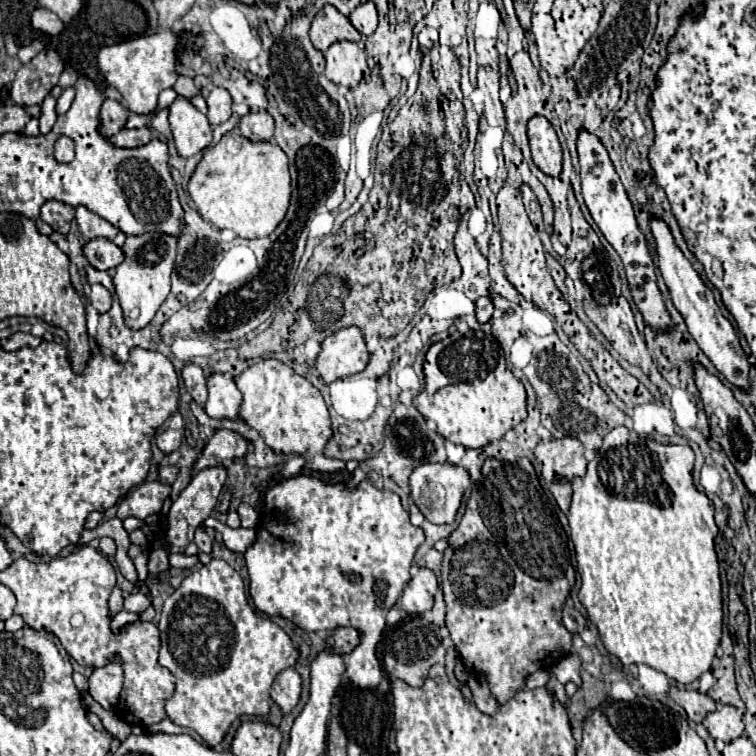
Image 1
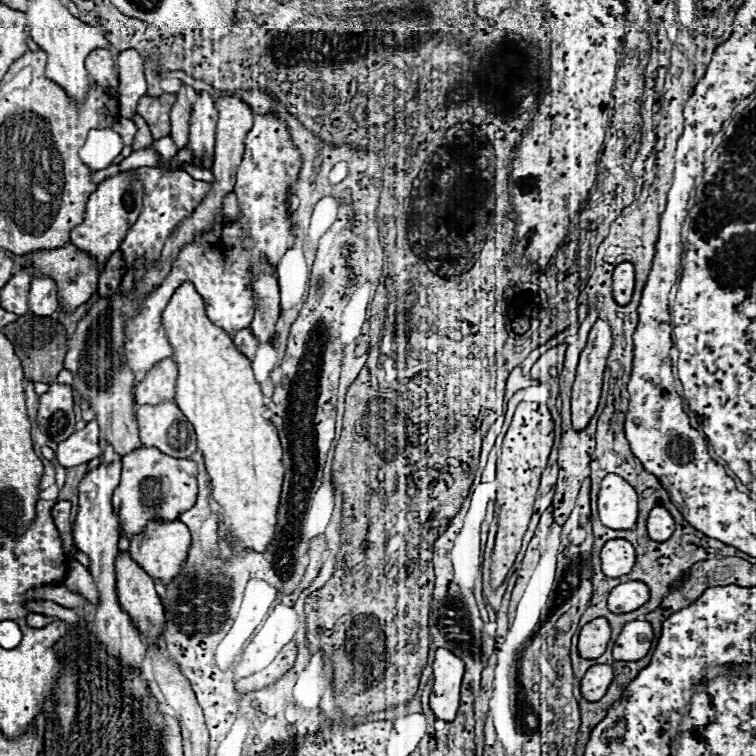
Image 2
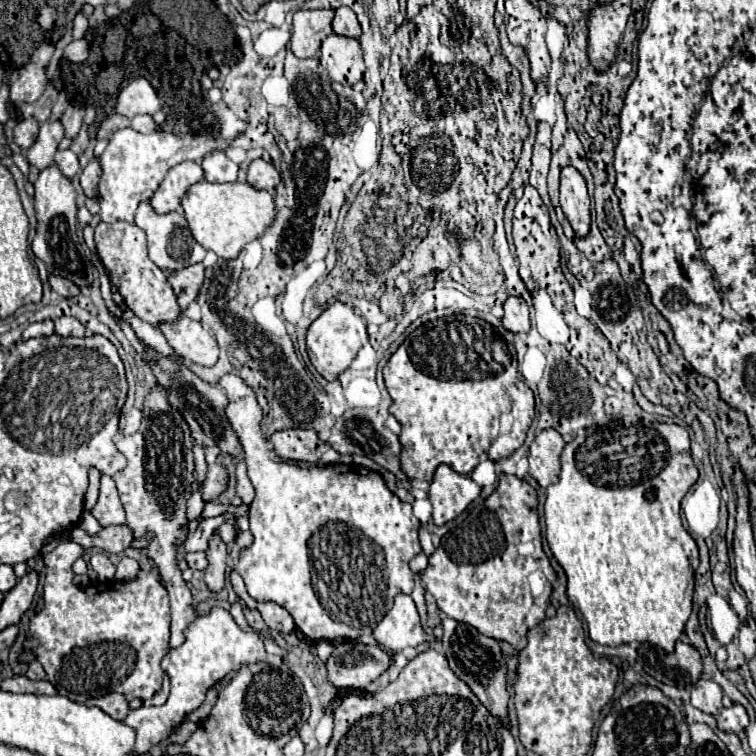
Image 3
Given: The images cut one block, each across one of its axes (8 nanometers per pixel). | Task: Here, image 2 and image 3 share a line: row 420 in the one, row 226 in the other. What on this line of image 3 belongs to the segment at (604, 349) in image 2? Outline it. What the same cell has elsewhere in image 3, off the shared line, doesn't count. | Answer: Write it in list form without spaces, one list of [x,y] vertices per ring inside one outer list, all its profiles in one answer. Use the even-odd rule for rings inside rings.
[[[566,166],[560,174],[560,208],[578,236],[586,236],[590,228],[590,198],[582,174]]]

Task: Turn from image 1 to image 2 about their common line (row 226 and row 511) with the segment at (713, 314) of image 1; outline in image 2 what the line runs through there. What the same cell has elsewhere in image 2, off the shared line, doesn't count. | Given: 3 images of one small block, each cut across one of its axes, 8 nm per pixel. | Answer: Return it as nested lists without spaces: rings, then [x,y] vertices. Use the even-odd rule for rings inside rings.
[[[652,508],[650,516],[648,516],[648,536],[650,540],[656,540],[656,542],[666,542],[672,532],[676,530],[676,522],[672,520],[670,512],[666,508]]]

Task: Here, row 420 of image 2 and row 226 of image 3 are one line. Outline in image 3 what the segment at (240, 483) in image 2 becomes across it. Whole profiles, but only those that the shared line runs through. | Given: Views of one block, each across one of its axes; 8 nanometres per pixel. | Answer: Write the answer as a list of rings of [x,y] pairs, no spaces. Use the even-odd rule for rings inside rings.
[[[196,182],[182,196],[182,208],[186,212],[186,220],[196,242],[202,244],[206,250],[214,250],[224,260],[236,258],[242,246],[256,240],[274,222],[276,216],[272,194],[266,190],[258,190],[248,182]]]

